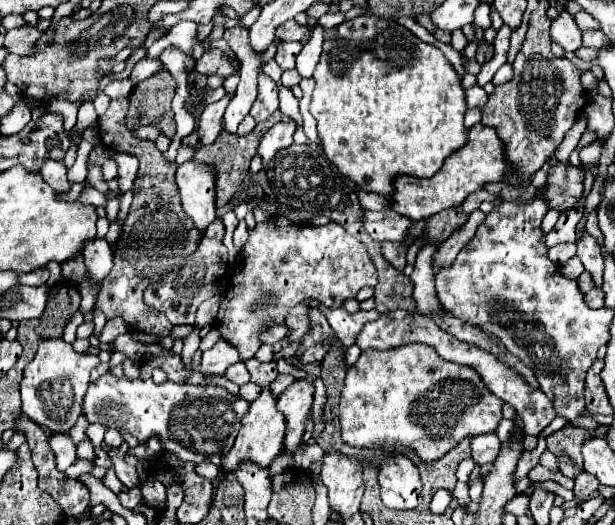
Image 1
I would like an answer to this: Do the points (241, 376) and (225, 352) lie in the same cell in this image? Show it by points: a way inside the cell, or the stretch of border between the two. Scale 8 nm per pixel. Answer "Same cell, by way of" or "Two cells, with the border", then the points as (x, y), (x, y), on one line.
Two cells, with the border (225, 374), (226, 370), (230, 366), (232, 366), (232, 364), (236, 364), (236, 362), (240, 361)

